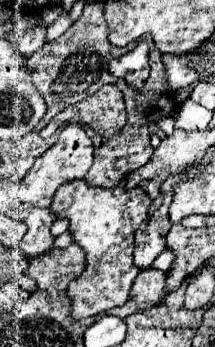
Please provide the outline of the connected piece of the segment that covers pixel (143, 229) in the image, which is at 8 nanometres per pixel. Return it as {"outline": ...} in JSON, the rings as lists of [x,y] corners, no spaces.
{"outline":[[[171,182],[161,188],[161,204],[147,216],[147,220],[135,232],[135,266],[149,268],[153,260],[165,248],[165,236],[171,230],[171,220],[167,218],[167,206],[171,206]]]}

